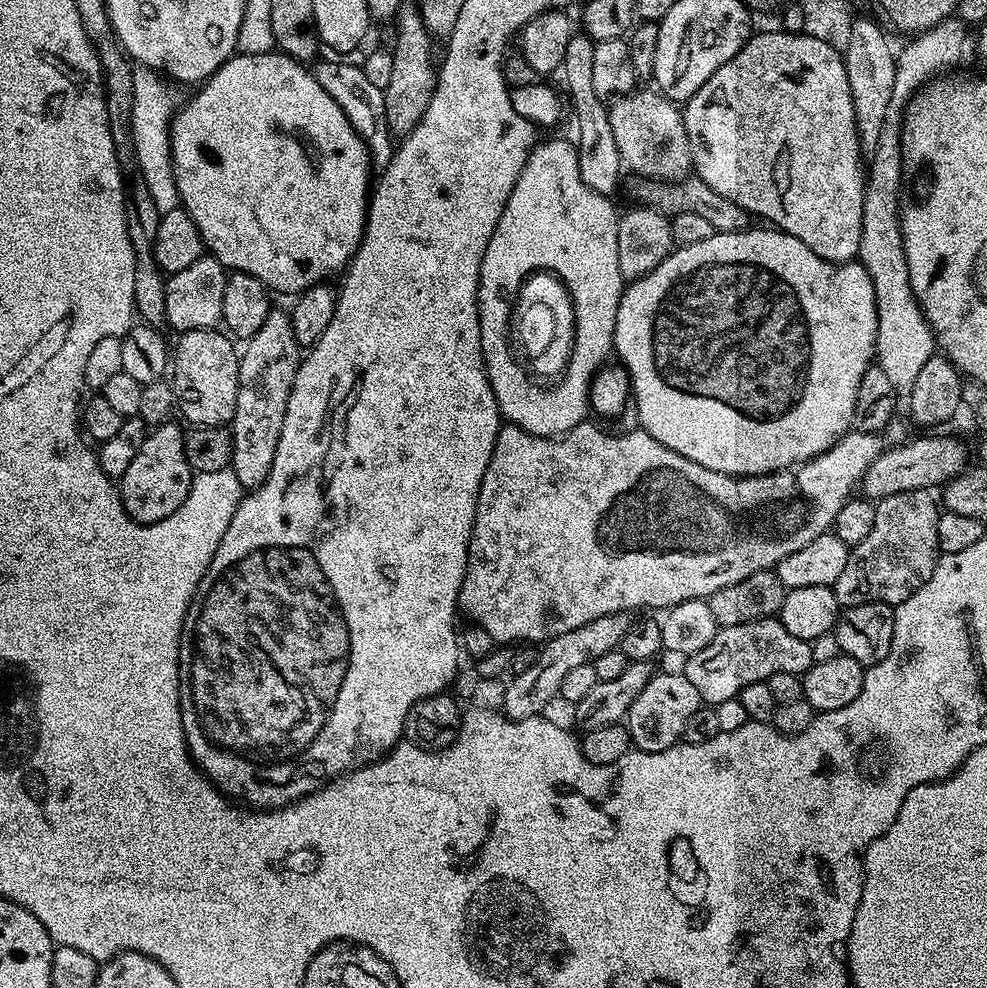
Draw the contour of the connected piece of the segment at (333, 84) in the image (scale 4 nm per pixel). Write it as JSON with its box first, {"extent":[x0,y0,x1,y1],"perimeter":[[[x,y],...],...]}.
{"extent":[314,62,394,169],"perimeter":[[[322,62],[315,63],[314,78],[317,87],[323,89],[325,95],[337,102],[346,114],[347,120],[355,128],[355,132],[365,140],[369,149],[369,159],[375,169],[388,168],[394,151],[394,140],[388,129],[385,116],[384,89],[378,89],[366,79],[362,73],[362,66],[350,62]]]}

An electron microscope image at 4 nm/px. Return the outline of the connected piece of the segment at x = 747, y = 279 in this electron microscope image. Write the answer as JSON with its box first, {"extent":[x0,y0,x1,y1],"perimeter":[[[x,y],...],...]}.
{"extent":[612,226,878,476],"perimeter":[[[749,226],[742,232],[716,232],[710,238],[706,238],[706,242],[694,242],[694,246],[677,247],[662,262],[658,262],[658,266],[654,266],[654,270],[650,270],[650,274],[631,281],[625,287],[624,293],[621,294],[618,302],[618,318],[614,322],[612,347],[615,355],[620,355],[617,356],[619,363],[627,368],[632,379],[632,395],[636,398],[636,414],[639,427],[643,431],[649,432],[658,442],[662,442],[662,446],[682,454],[682,458],[690,458],[690,462],[698,462],[698,466],[706,466],[706,470],[714,470],[727,476],[764,476],[767,472],[777,472],[783,468],[790,468],[793,464],[804,464],[807,460],[813,460],[818,454],[826,452],[831,444],[835,444],[841,436],[849,431],[852,415],[854,414],[854,398],[858,398],[858,382],[862,382],[862,374],[866,374],[866,370],[873,363],[876,355],[878,310],[874,298],[874,282],[870,278],[870,274],[866,274],[863,266],[859,262],[831,264],[829,260],[823,260],[821,256],[814,254],[814,250],[810,250],[810,246],[806,246],[806,242],[798,242],[798,238],[794,238],[772,226],[760,227],[764,228]]]}

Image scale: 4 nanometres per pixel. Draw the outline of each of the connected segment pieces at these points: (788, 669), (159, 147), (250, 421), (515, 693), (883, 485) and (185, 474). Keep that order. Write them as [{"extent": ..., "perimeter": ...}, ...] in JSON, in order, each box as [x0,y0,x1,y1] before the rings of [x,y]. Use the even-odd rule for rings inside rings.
[{"extent":[682,618,812,706],"perimeter":[[[779,618],[755,620],[742,626],[726,626],[714,634],[710,646],[698,650],[683,661],[682,675],[698,690],[705,705],[715,706],[735,700],[742,686],[770,678],[770,674],[794,674],[800,676],[812,667],[812,645],[802,638],[794,638]]]},{"extent":[132,66,182,213],"perimeter":[[[143,66],[132,73],[134,96],[132,98],[132,145],[136,147],[135,163],[140,163],[139,175],[146,182],[154,202],[161,213],[180,204],[176,179],[172,173],[172,117],[181,103],[182,96],[176,93],[177,85],[169,82],[161,73]],[[177,103],[177,104],[176,104]]]},{"extent":[230,310,302,490],"perimeter":[[[273,310],[268,313],[262,330],[254,334],[243,345],[240,352],[240,369],[238,370],[238,402],[234,406],[234,418],[230,425],[232,434],[232,472],[238,474],[238,482],[246,490],[258,488],[270,474],[274,466],[274,450],[282,434],[282,422],[286,418],[286,402],[294,386],[294,374],[302,359],[302,346],[294,338],[292,318],[287,311]]]},{"extent":[502,612,633,720],"perimeter":[[[627,612],[606,614],[602,618],[594,618],[594,622],[586,622],[586,626],[578,626],[578,630],[566,630],[566,634],[558,634],[547,641],[539,649],[534,666],[530,670],[515,673],[504,692],[502,711],[509,720],[521,720],[530,716],[539,716],[544,707],[560,695],[562,681],[569,670],[575,670],[583,664],[593,664],[606,650],[620,647],[622,634],[632,625],[633,617]]]},{"extent":[862,435,969,502],"perimeter":[[[920,435],[924,436],[908,440],[905,444],[896,444],[893,448],[885,447],[878,458],[870,462],[862,481],[863,495],[867,499],[879,502],[906,490],[936,490],[969,467],[968,448],[962,441],[955,440],[952,436]]]},{"extent":[120,422,194,523],"perimeter":[[[176,422],[155,425],[145,435],[142,450],[130,461],[126,474],[120,476],[120,501],[136,523],[162,522],[186,502],[194,473],[186,462],[184,434],[185,429],[179,428]]]}]

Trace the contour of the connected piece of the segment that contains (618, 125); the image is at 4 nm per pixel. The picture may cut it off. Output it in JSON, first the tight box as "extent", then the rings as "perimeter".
{"extent":[607,91,693,180],"perimeter":[[[640,91],[625,92],[607,105],[620,163],[627,171],[629,168],[632,172],[640,172],[636,174],[650,180],[683,180],[693,171],[693,167],[681,109],[661,96],[659,91]]]}

